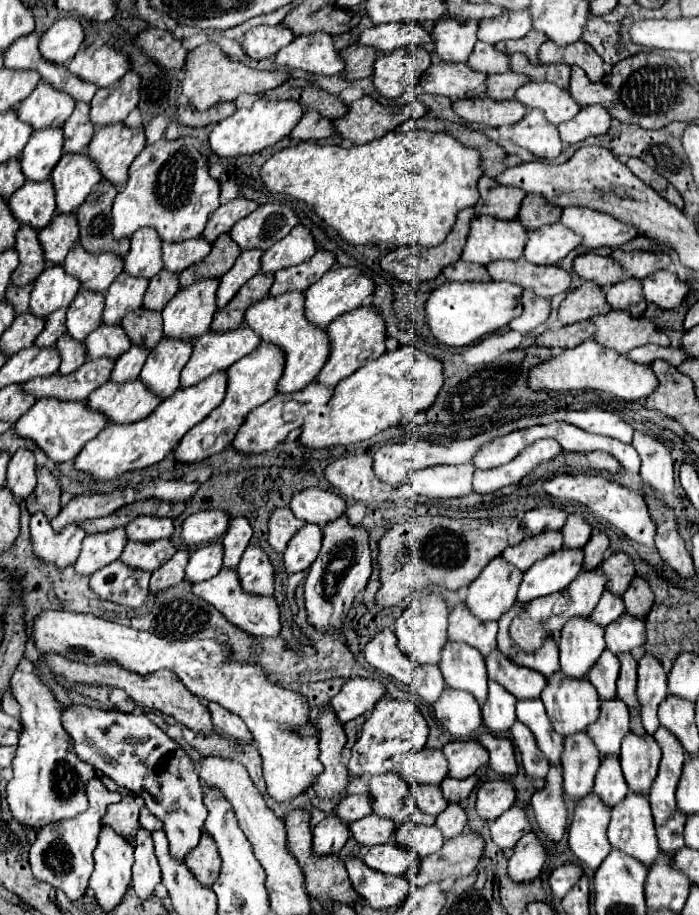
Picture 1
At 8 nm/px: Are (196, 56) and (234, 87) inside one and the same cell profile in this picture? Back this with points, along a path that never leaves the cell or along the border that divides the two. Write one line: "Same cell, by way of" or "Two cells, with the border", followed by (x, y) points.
Same cell, by way of (211, 69)

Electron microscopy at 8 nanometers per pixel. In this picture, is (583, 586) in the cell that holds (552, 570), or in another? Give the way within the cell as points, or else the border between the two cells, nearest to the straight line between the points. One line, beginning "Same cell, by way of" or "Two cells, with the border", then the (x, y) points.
Two cells, with the border (524, 605), (527, 605), (531, 600), (535, 600), (535, 598), (548, 596), (563, 590), (563, 588), (567, 588), (584, 571)

